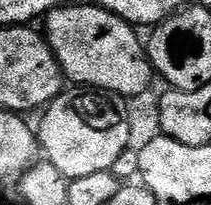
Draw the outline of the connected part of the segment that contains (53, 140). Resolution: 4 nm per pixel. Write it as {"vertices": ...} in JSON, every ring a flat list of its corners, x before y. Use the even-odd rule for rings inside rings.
{"vertices":[[70,89,59,94,41,115,42,127,37,127,36,137,45,161,52,163,68,180,112,170,116,158,131,145,127,103,119,95,104,90]]}

